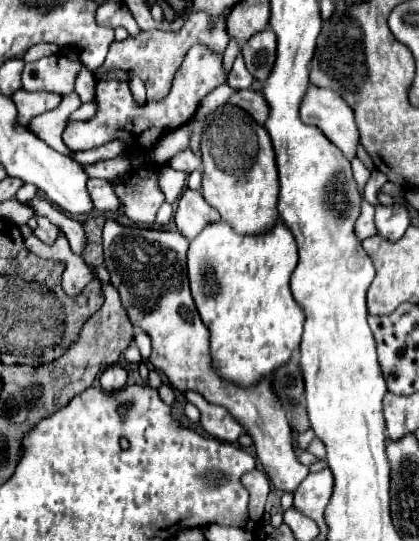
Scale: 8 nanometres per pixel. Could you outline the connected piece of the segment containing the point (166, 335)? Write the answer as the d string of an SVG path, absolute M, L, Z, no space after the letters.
M109 219L103 227L103 249L105 267L111 275L113 287L121 295L129 321L151 337L153 349L149 363L161 371L175 389L183 393L197 391L209 403L229 409L229 413L233 413L251 435L257 457L271 483L285 493L295 493L309 469L297 461L285 407L277 401L271 381L261 379L255 387L237 387L217 377L209 365L209 331L195 309L187 281L189 241L175 231L131 229Z

